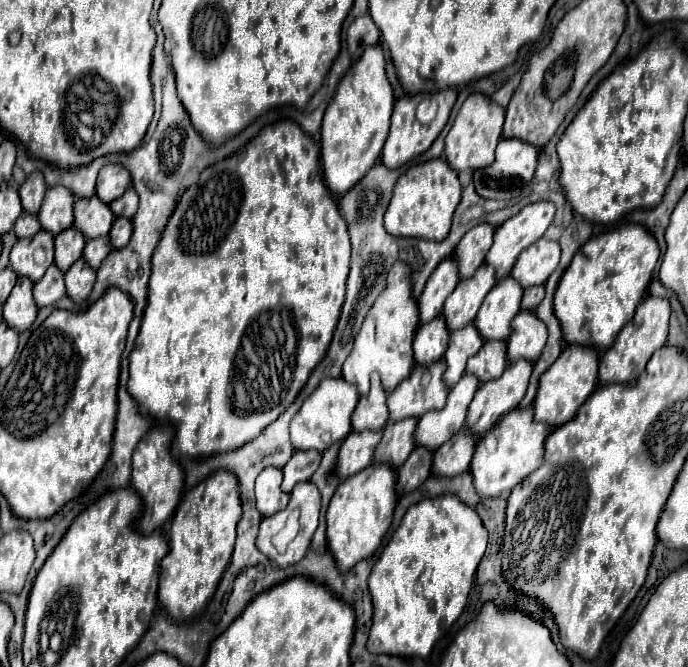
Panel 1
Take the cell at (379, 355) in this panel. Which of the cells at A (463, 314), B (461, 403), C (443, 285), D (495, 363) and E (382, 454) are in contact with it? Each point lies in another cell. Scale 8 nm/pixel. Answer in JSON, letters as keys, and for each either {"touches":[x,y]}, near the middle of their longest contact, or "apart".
{"A":"apart","B":"apart","C":{"touches":[418,311]},"D":"apart","E":"apart"}

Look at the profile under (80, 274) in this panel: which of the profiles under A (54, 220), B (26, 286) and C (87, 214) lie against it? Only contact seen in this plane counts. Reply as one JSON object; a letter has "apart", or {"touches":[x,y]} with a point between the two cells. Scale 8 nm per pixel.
{"A":"apart","B":"apart","C":"apart"}

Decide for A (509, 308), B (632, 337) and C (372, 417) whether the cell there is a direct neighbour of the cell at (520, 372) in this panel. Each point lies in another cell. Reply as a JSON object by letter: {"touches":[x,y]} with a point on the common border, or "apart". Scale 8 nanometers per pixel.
{"A":"apart","B":"apart","C":"apart"}

